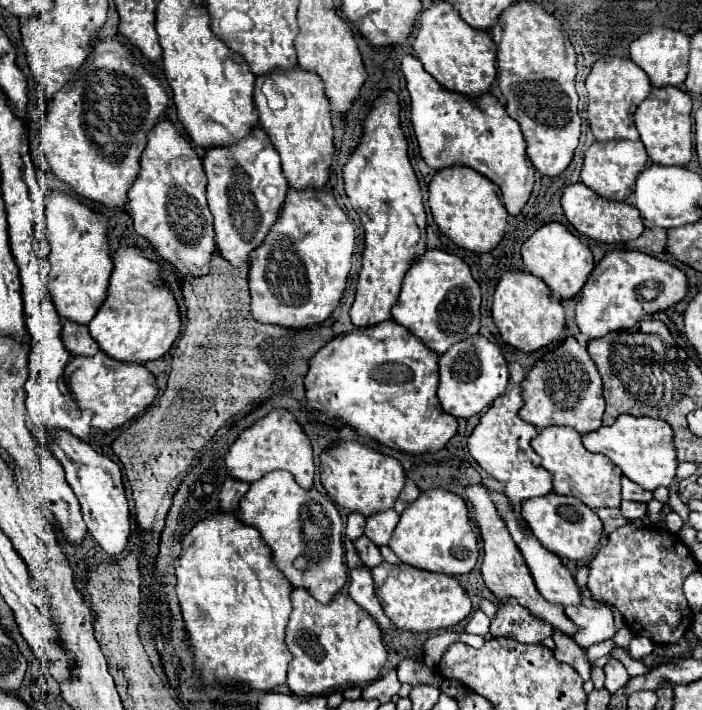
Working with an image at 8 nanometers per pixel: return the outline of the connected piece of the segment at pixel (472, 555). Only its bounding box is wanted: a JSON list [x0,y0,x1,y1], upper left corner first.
[388,488,480,576]

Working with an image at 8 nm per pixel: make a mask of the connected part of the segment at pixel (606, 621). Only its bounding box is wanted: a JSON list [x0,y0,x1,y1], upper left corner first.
[566,606,616,648]

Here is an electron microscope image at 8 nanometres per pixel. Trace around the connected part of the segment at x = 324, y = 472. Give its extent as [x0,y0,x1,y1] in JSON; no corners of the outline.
[320,442,406,518]

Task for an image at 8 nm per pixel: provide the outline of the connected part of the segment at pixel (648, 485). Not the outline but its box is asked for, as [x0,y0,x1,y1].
[582,416,678,490]

